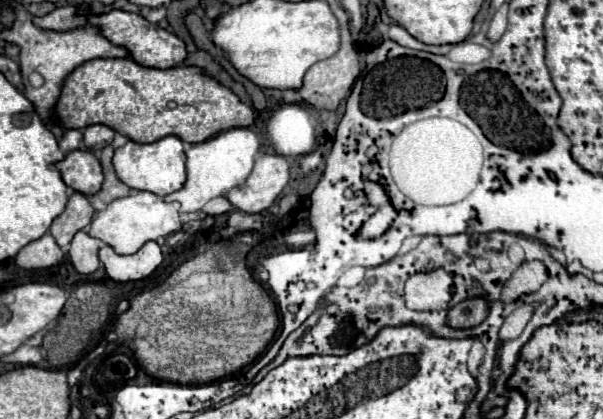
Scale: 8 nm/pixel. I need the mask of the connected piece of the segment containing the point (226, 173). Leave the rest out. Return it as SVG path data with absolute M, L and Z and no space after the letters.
M233 128L209 138L201 144L187 146L187 182L181 190L169 194L167 202L179 202L181 212L199 212L211 198L227 194L231 188L241 188L253 170L259 138L249 128Z

